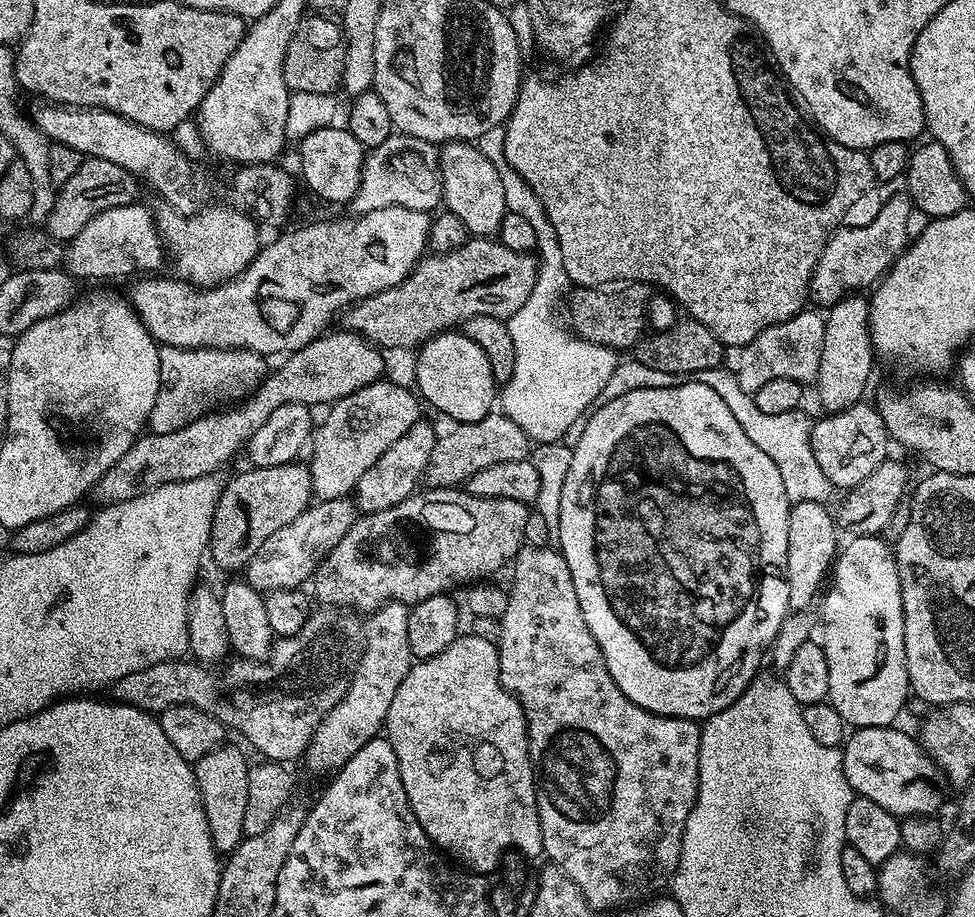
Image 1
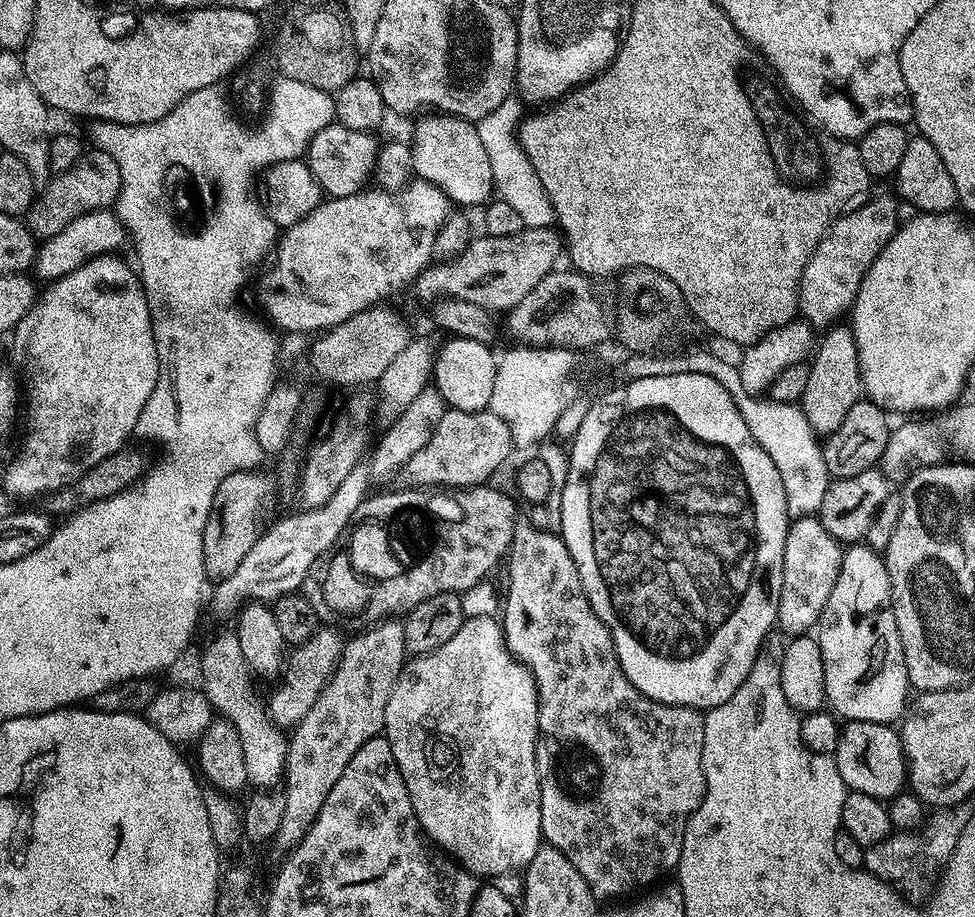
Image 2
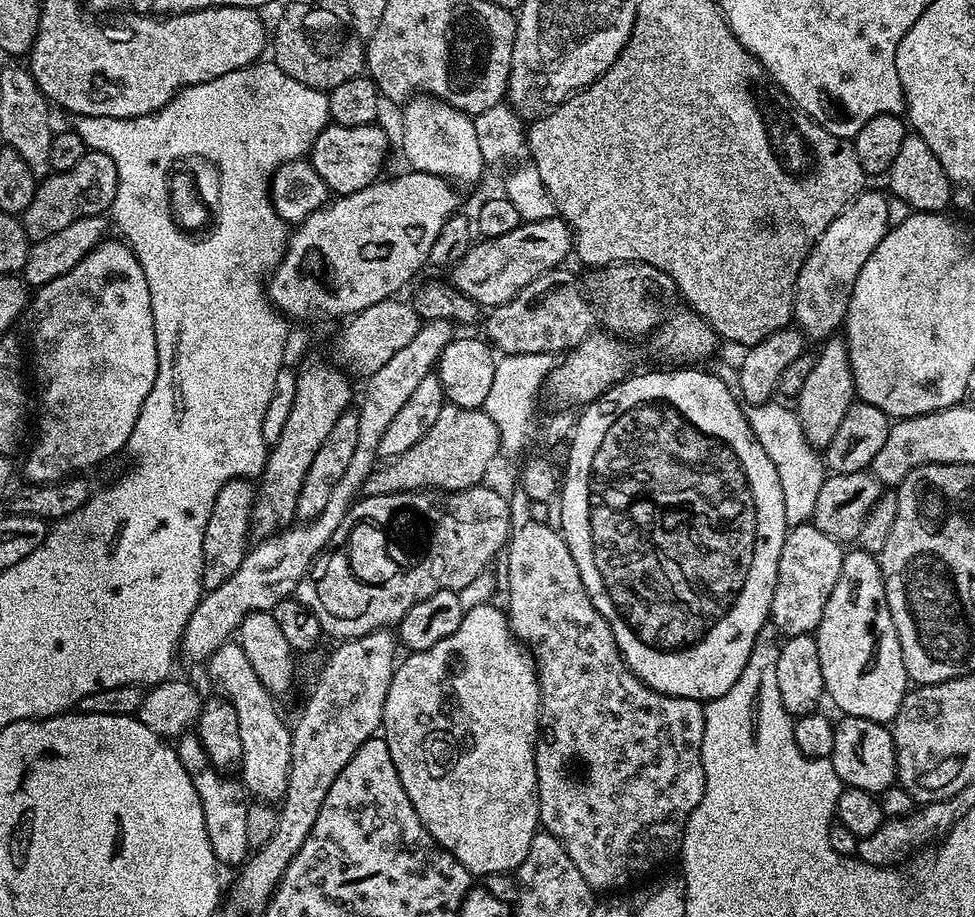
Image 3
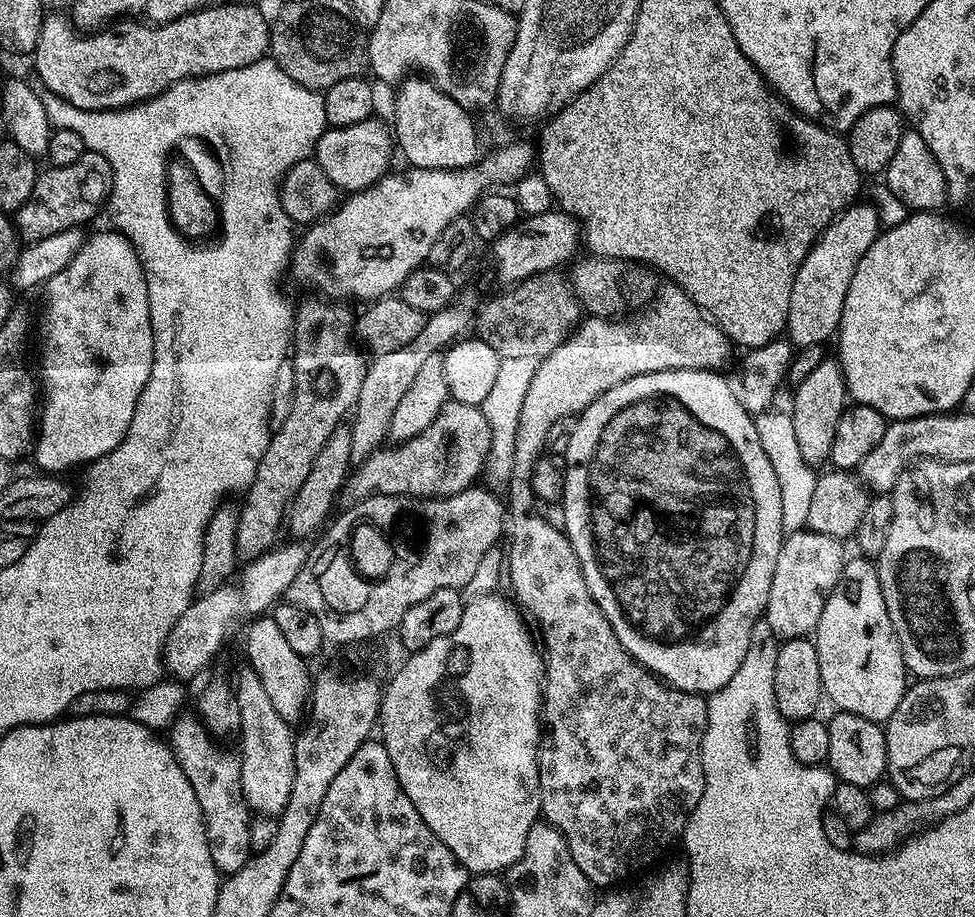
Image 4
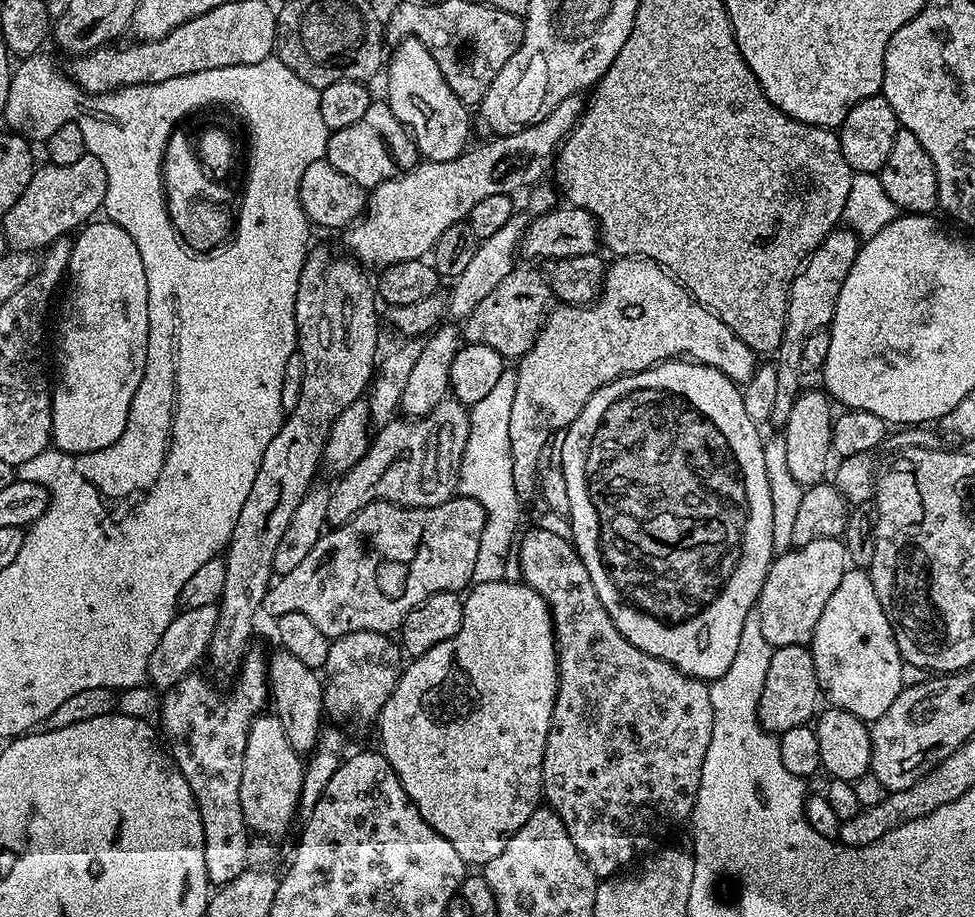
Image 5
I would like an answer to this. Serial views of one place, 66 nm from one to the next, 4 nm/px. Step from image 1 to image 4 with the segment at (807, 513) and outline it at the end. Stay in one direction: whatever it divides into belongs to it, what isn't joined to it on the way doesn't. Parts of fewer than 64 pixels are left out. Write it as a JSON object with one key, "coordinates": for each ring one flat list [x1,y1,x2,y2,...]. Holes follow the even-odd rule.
{"coordinates":[[807,530,789,532,785,535,784,544,778,550,778,563,774,565,774,578,770,582,770,594,766,609,766,619,770,630,778,638,799,640,815,633,818,618,822,618,822,606,834,590,834,586,838,586,838,578,844,569,846,553,840,544,843,543,835,536]]}

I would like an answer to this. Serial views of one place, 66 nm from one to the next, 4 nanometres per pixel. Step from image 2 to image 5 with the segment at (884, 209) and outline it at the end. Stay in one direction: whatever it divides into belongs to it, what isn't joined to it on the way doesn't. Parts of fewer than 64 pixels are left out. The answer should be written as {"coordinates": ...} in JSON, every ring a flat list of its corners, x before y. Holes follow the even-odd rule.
{"coordinates":[[833,229,805,261,804,267,792,283,791,294,788,296,787,322,782,342,776,351,777,395,767,421,771,427,776,427,776,430,784,428,794,408,794,402,802,390,800,382,804,379,801,373,803,343,810,335,823,331,831,325,837,308,838,294,841,293,842,283,853,266,854,258,857,257,859,245,859,237,851,229]]}

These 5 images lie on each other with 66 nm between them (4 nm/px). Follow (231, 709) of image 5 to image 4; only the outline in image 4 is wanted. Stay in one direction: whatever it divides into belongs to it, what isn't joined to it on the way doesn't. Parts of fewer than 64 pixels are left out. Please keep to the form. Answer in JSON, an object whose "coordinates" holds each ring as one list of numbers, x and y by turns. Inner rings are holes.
{"coordinates":[[180,714,170,729,170,747,178,766,182,766,182,774,190,778,190,786,194,786,194,795,198,798,198,806,202,806,206,838,210,846,210,858,214,862,217,873,231,874,242,870,248,864,248,857,253,855,250,846,250,809,244,800,244,791,240,781,240,758,235,751,227,752,219,748,210,735,208,728,199,715,186,716]]}

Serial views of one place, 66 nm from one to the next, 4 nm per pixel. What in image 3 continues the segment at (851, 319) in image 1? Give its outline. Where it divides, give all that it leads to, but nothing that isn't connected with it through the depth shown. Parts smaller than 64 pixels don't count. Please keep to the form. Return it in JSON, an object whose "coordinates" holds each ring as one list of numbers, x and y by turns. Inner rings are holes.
{"coordinates":[[825,339,819,345,821,348,820,352,815,353,814,370,810,370,802,390,794,397,794,411,800,419,804,436,817,450,827,449,834,434,838,434,838,426,842,426,842,418,846,418,846,410,853,404,856,396,847,343,843,339,836,339]]}

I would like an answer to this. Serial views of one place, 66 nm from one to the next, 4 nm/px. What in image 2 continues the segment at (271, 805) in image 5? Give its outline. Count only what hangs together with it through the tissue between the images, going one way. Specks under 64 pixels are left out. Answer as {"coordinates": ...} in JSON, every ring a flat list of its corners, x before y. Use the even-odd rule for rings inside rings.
{"coordinates":[[235,631,220,632,205,646,204,653,200,656,200,676,204,679,202,691,213,709,221,717,228,719,242,738,242,754,246,754,248,784,277,785,284,775,288,743,285,737,282,738,275,732,277,729,273,721,264,714,260,696,252,685,253,673,249,669,246,658,242,658,242,646,238,646]]}

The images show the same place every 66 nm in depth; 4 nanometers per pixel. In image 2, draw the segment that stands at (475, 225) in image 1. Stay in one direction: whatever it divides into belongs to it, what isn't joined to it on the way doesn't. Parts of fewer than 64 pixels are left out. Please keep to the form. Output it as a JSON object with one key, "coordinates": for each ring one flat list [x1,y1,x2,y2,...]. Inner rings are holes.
{"coordinates":[[436,118,433,124,422,124,416,130,412,151,413,173,423,183,432,184,448,195,456,206,487,205,493,199,494,187,489,155,478,138,476,124,455,118]]}

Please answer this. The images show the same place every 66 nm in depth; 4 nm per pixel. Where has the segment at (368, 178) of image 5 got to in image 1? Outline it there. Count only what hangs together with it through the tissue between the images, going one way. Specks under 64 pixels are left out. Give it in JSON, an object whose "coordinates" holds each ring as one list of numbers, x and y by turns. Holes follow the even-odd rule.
{"coordinates":[[329,126,319,128,306,134,299,141,300,172,304,175,304,184,320,200,328,204,347,205,354,198,362,182,362,170,366,149,360,145,358,138,350,134,347,127]]}

